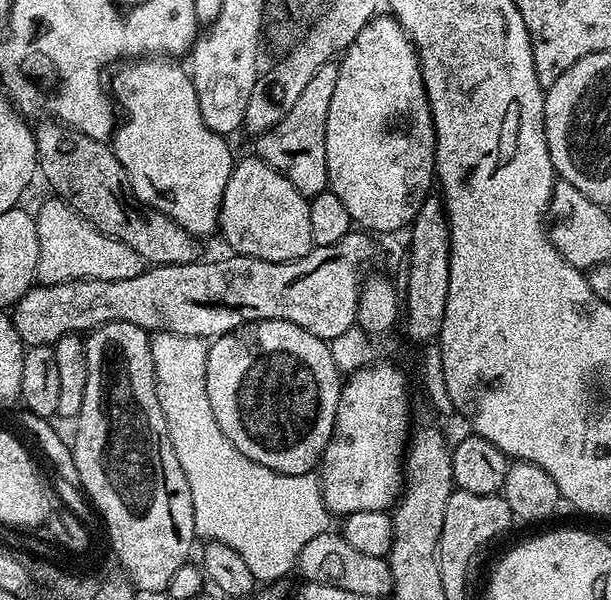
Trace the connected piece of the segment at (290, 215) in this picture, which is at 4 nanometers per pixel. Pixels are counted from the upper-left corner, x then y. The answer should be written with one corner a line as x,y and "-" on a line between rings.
251,154
236,163
221,198
218,231
232,253
269,262
296,260
312,250
309,200
273,166

